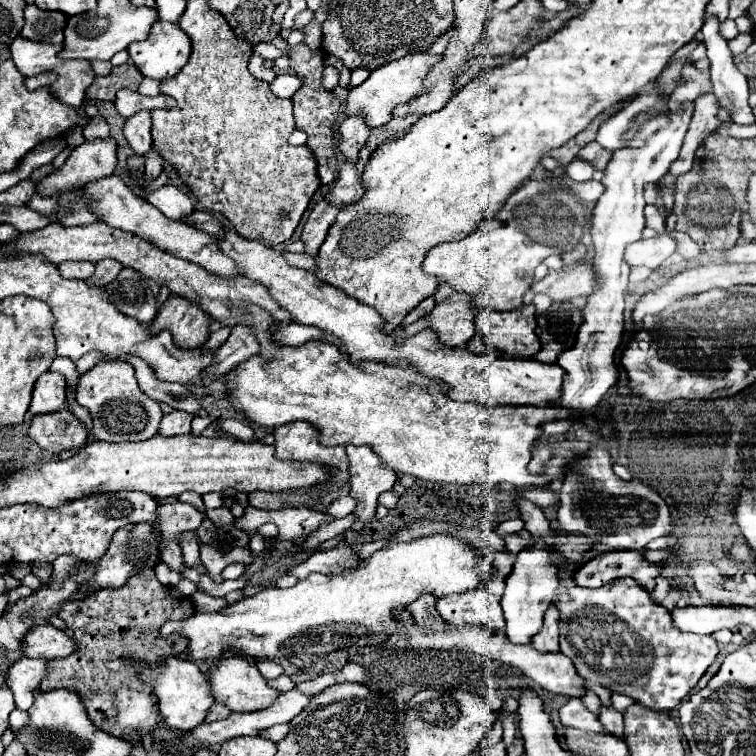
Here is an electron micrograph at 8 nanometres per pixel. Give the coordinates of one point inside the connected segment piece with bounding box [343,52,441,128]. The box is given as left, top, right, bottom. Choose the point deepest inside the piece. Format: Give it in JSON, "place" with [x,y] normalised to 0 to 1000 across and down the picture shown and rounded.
{"place":[525,108]}

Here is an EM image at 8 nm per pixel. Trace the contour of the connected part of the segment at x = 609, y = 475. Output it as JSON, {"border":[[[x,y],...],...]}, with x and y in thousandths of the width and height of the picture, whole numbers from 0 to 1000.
{"border":[[[779,561],[779,566],[776,566],[776,563],[766,563],[766,566],[761,566],[761,569],[758,569],[758,579],[769,579],[769,582],[779,585],[779,587],[782,587],[782,595],[779,595],[779,601],[776,601],[774,606],[769,606],[769,611],[763,611],[763,616],[758,616],[758,622],[753,622],[753,627],[750,627],[747,635],[745,635],[745,646],[742,646],[742,651],[739,651],[742,672],[739,672],[739,680],[737,680],[739,698],[745,698],[745,701],[750,701],[750,704],[761,704],[761,706],[771,706],[771,709],[790,712],[795,720],[803,720],[803,722],[808,722],[808,725],[813,725],[813,728],[851,728],[864,712],[882,709],[882,706],[890,704],[890,698],[893,698],[893,685],[888,683],[888,675],[885,675],[882,664],[880,664],[866,648],[861,648],[858,643],[848,640],[848,638],[843,638],[843,635],[837,635],[837,638],[824,638],[824,635],[819,635],[819,632],[813,630],[813,624],[808,622],[808,603],[806,603],[806,598],[795,590],[795,579],[792,579],[792,574],[790,574],[787,569],[782,569],[782,561]]]}

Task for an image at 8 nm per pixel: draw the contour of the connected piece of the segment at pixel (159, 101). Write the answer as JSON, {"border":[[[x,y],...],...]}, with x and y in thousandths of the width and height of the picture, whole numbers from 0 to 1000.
{"border":[[[157,119],[155,122],[155,132],[152,132],[155,148],[163,156],[171,156],[187,146],[202,146],[202,143],[224,143],[224,127],[210,124],[210,127],[187,127],[184,122],[173,122],[173,119]]]}

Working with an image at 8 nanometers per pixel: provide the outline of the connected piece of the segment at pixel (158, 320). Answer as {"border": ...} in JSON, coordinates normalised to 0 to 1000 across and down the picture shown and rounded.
{"border":[[[224,392],[224,397],[208,410],[202,426],[197,426],[200,442],[210,442],[213,437],[224,437],[229,452],[242,463],[255,463],[276,447],[276,415],[266,413],[258,399],[239,392]]]}

